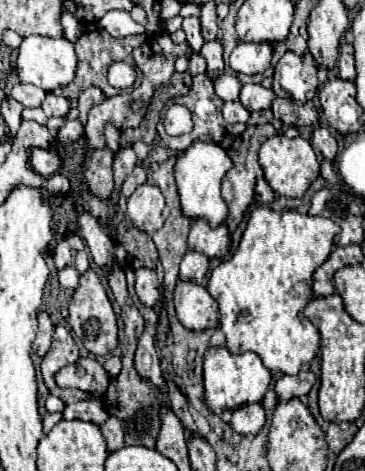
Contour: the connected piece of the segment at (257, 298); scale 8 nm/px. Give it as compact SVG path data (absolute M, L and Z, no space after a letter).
M256 207L250 213L238 251L232 259L220 263L208 281L208 291L220 305L220 329L226 335L226 347L232 353L254 351L270 371L278 369L286 375L298 375L302 365L316 357L320 333L308 319L304 319L302 311L312 299L312 273L324 259L328 259L338 231L340 227L332 219L302 215L290 209L272 211L270 207Z

